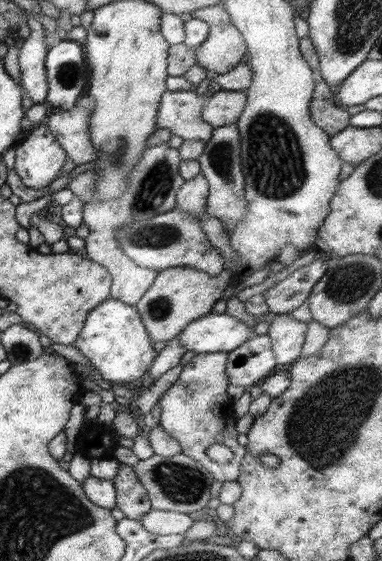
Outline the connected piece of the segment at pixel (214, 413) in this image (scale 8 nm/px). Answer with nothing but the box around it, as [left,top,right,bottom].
[155,353,246,481]

